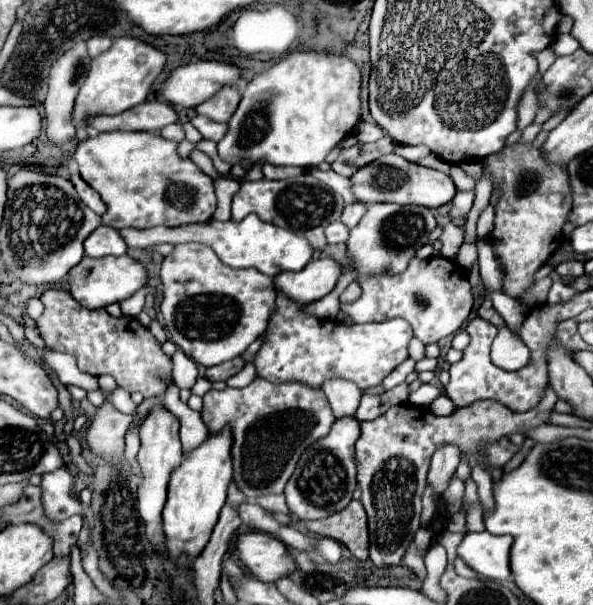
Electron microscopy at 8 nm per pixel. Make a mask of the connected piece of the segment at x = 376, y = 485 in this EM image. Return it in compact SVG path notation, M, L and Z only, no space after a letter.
M546 386L544 398L540 404L528 412L512 412L500 402L494 400L480 400L466 408L458 408L450 416L436 416L430 412L428 406L414 406L414 404L400 404L388 408L384 416L378 416L370 422L360 422L360 438L356 442L356 466L358 466L358 486L362 490L362 506L368 514L368 528L370 528L370 560L376 566L398 566L408 550L408 546L414 540L416 530L420 528L420 512L422 512L422 494L426 490L426 474L430 468L432 454L442 444L456 444L460 452L468 458L470 466L478 464L480 452L492 444L498 442L502 436L512 432L526 432L532 426L540 426L548 418L548 410L556 404L558 396L552 390L552 386Z

